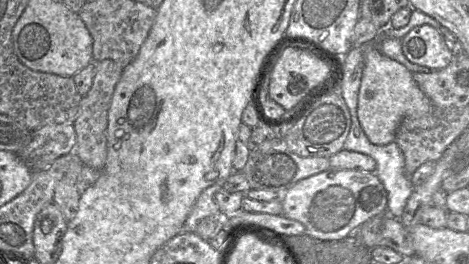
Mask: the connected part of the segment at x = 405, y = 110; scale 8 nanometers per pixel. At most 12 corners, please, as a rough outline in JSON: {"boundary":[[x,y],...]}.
{"boundary":[[373,43],[358,119],[370,142],[395,141],[432,104],[403,64]]}

